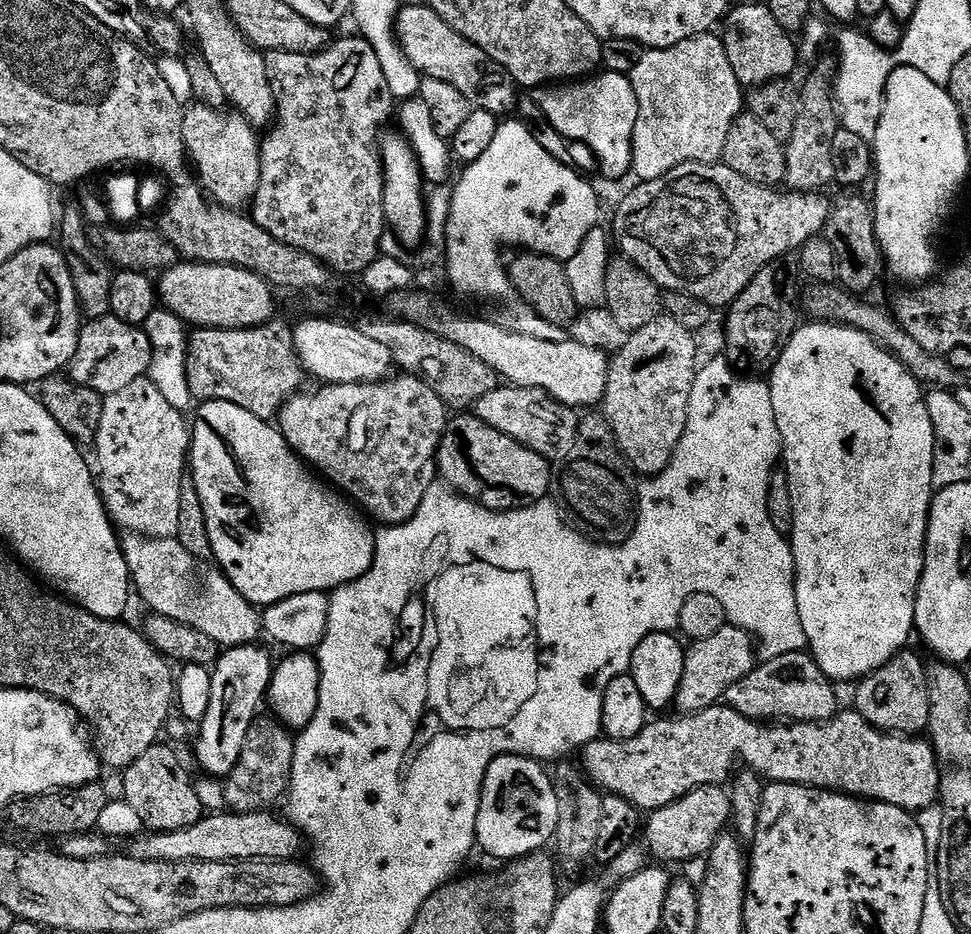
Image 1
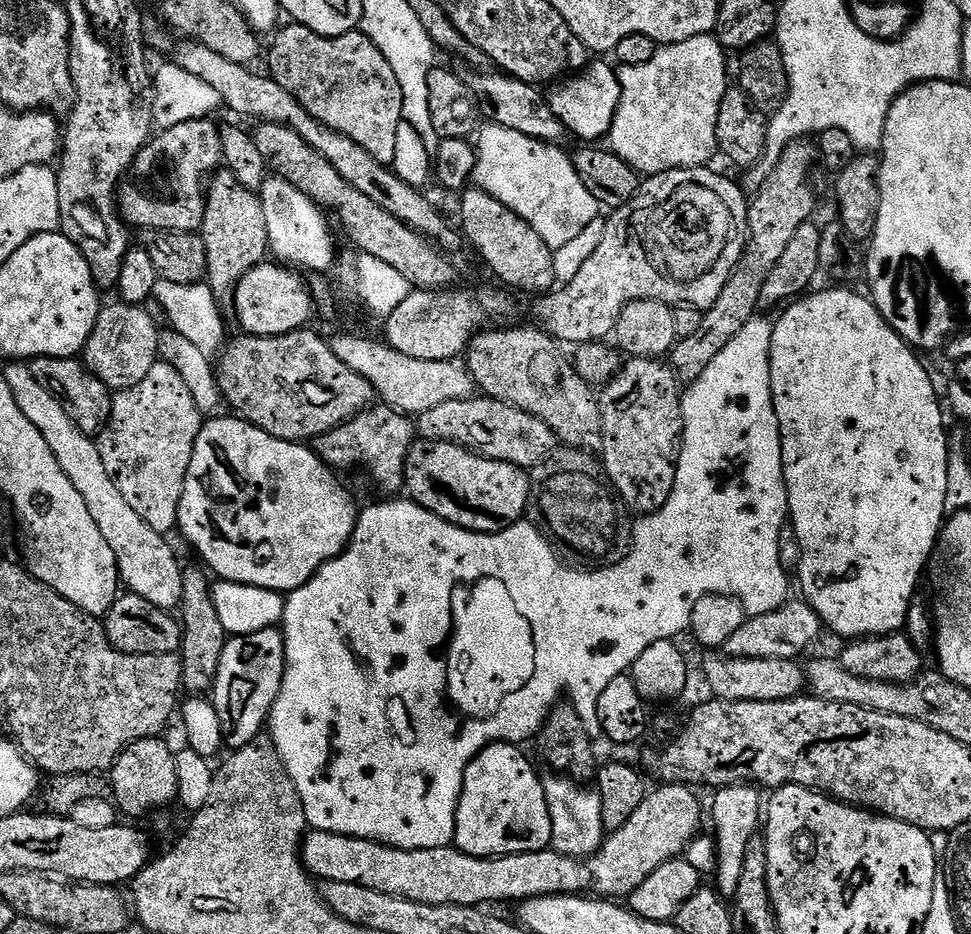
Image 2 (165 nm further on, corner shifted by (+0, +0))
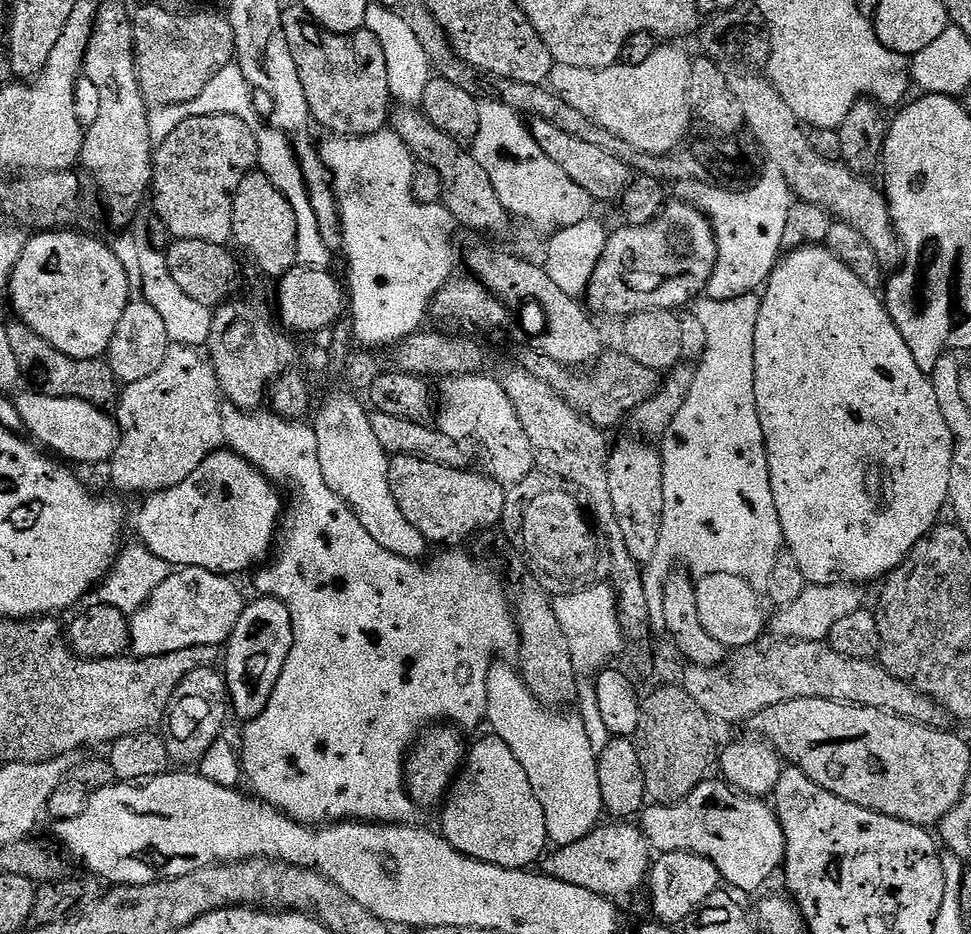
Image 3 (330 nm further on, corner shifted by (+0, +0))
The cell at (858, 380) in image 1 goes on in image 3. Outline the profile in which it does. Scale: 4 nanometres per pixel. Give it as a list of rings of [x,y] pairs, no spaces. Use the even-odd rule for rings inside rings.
[[[805,246],[789,251],[779,261],[776,268],[769,277],[766,287],[762,292],[760,302],[760,313],[758,314],[758,326],[754,330],[754,398],[758,406],[758,422],[762,422],[762,434],[766,442],[768,451],[768,465],[770,466],[770,486],[774,490],[774,506],[778,506],[778,518],[782,526],[782,534],[786,548],[794,554],[795,561],[798,562],[802,574],[807,578],[809,584],[846,584],[849,582],[865,582],[864,580],[883,581],[889,572],[893,572],[900,563],[914,550],[914,546],[921,540],[931,528],[935,528],[941,519],[940,511],[945,511],[949,503],[948,487],[950,478],[948,477],[948,465],[950,463],[950,437],[946,422],[940,419],[938,410],[938,394],[934,394],[929,373],[918,370],[918,362],[914,362],[914,354],[910,354],[910,346],[902,339],[902,334],[898,334],[898,326],[890,318],[888,309],[884,307],[884,301],[873,289],[862,286],[858,278],[835,256],[823,246]]]

